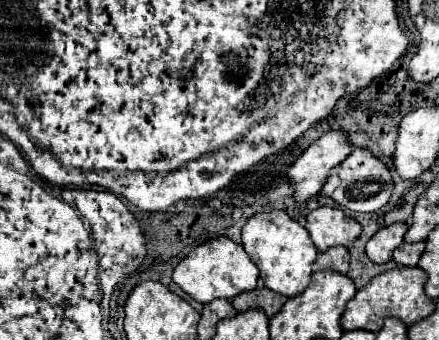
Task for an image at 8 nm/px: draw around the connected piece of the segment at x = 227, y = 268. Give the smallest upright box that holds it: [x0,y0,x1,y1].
[173,237,259,303]

